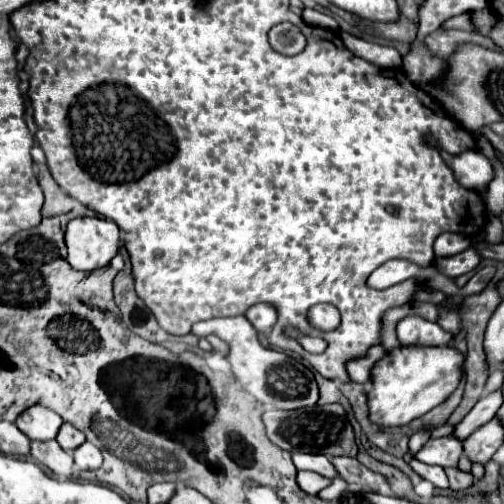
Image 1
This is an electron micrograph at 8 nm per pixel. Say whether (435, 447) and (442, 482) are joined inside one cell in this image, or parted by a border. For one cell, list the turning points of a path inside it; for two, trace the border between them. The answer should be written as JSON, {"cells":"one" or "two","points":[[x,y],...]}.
{"cells":"two","points":[[415,459],[420,460],[420,462],[425,462],[429,465],[442,466],[442,468],[445,469]]}

